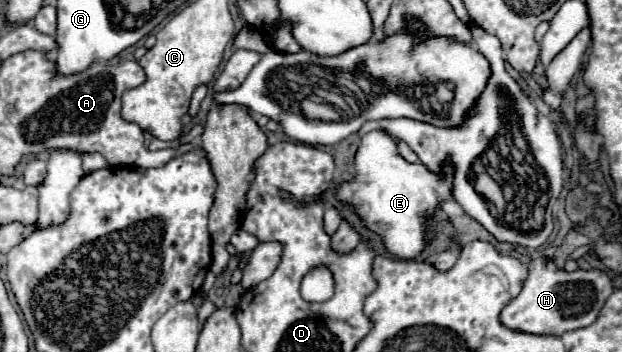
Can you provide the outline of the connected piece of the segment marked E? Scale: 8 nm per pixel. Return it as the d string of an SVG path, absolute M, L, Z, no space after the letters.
M372 130L360 138L360 146L354 154L354 178L342 182L334 190L334 196L352 208L368 230L378 234L386 246L386 252L400 260L414 260L426 248L426 232L430 228L428 218L436 208L452 198L454 166L444 164L442 174L430 172L422 162L408 162L398 152L396 138L390 134Z

